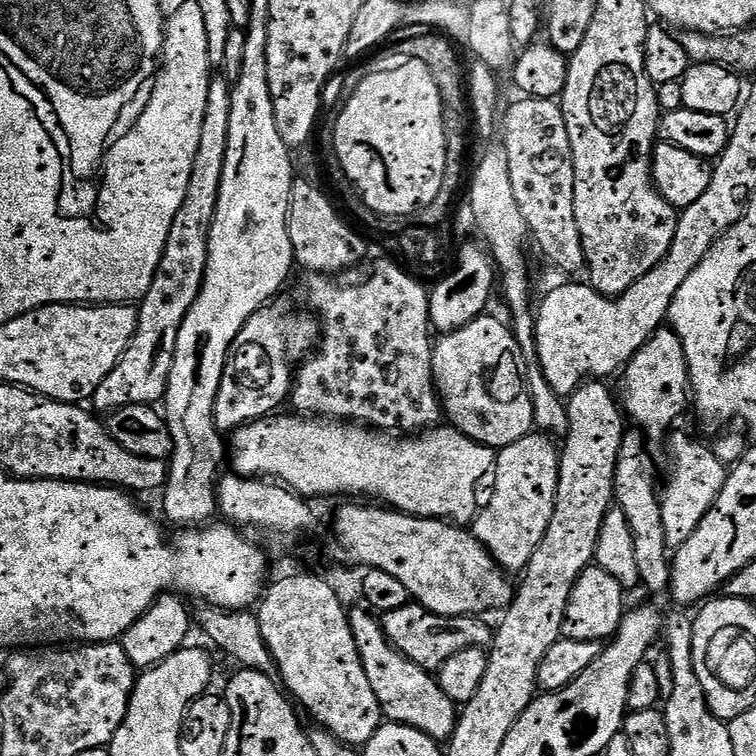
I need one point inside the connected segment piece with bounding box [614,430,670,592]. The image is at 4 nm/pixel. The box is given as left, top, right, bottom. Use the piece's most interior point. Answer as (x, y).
(635, 495)

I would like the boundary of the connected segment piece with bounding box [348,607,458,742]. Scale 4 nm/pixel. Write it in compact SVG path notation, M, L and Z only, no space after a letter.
M360 608L348 612L348 625L354 634L354 646L358 646L362 670L366 670L374 698L378 698L380 703L383 719L393 724L408 724L438 742L451 740L456 729L458 706L453 700L446 698L439 679L429 669L419 668L414 662L410 662L410 658L402 655L384 637L383 623L371 611Z

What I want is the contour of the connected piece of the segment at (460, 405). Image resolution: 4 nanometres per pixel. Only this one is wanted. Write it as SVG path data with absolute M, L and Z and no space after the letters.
M491 314L441 335L432 350L432 378L436 382L447 423L479 444L499 450L533 431L534 412L524 378L524 359L511 327Z

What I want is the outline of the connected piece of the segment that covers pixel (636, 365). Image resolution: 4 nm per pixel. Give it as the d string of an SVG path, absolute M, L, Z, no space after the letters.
M664 326L660 331L652 333L652 337L642 346L642 350L635 352L631 360L623 365L623 376L622 411L625 417L631 423L633 420L637 424L633 425L643 430L649 437L650 435L663 437L673 427L671 424L683 414L684 407L687 404L689 407L690 404L688 367L682 350L682 342L671 327Z

